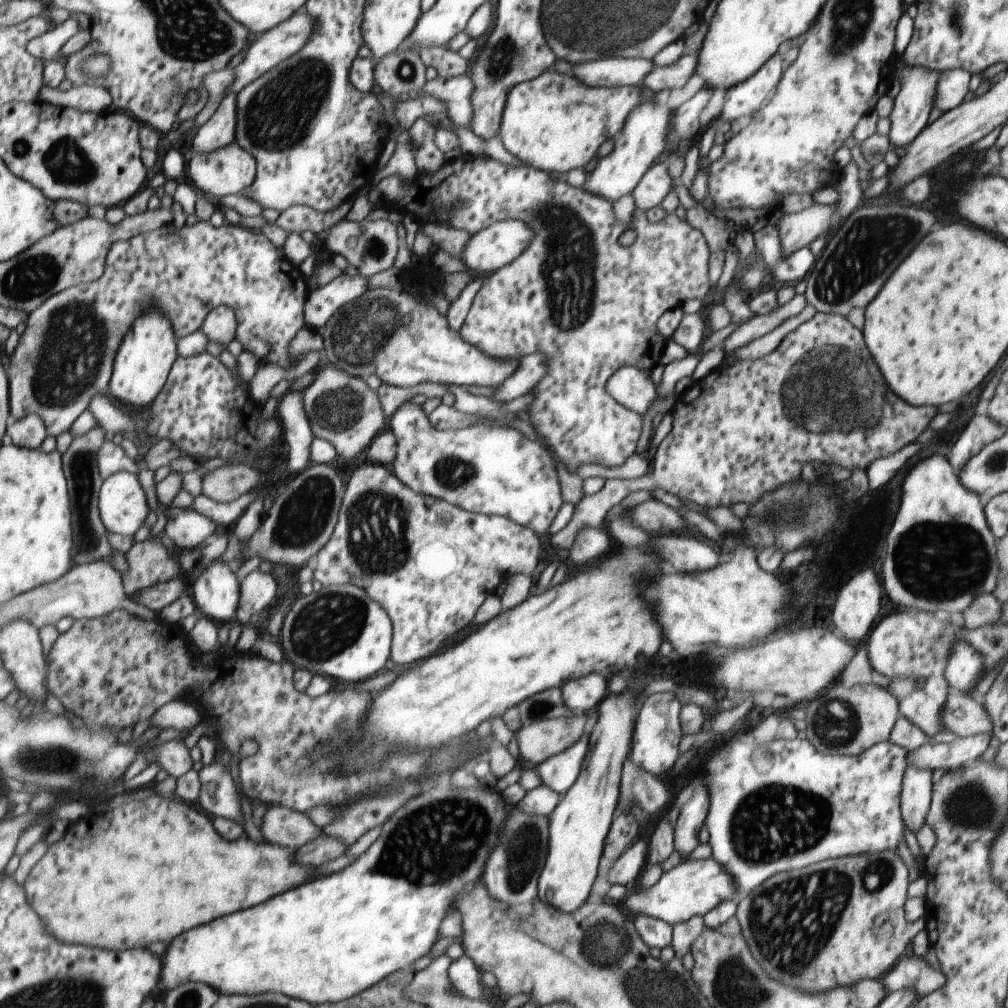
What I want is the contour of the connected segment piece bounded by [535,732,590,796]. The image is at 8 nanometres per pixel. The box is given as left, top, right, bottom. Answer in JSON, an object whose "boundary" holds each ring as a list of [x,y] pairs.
{"boundary":[[[587,732],[579,738],[579,742],[571,744],[563,752],[559,752],[551,758],[546,758],[543,762],[535,765],[540,784],[544,784],[560,796],[565,794],[565,791],[577,778],[583,756],[585,756],[585,750],[587,750],[589,734],[590,732]]]}

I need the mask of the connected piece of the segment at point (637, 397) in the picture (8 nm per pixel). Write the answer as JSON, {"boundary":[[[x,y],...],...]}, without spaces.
{"boundary":[[[635,366],[618,368],[610,376],[606,391],[625,408],[643,415],[653,400],[649,371]]]}

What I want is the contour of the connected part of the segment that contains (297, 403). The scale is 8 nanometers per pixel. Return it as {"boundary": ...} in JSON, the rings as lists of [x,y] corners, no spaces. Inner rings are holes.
{"boundary":[[[305,392],[285,393],[278,400],[277,414],[283,424],[283,436],[288,445],[286,468],[297,475],[311,464],[311,446],[316,434],[313,432],[307,410],[305,410]]]}

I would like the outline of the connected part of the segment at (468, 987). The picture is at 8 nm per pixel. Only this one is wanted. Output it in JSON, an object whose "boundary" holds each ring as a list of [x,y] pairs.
{"boundary":[[[462,955],[461,958],[452,960],[446,973],[450,985],[463,997],[473,1000],[481,998],[483,992],[481,992],[481,986],[479,986],[479,972],[467,956]]]}

